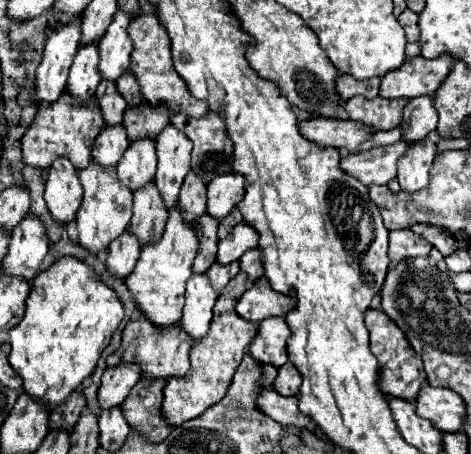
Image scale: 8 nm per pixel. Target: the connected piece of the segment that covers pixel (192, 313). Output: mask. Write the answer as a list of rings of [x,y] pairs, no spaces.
[[[194,274],[188,280],[184,314],[178,324],[184,332],[188,332],[188,336],[192,336],[192,340],[200,340],[208,334],[216,298],[218,298],[218,292],[210,286],[210,280],[206,276]]]

